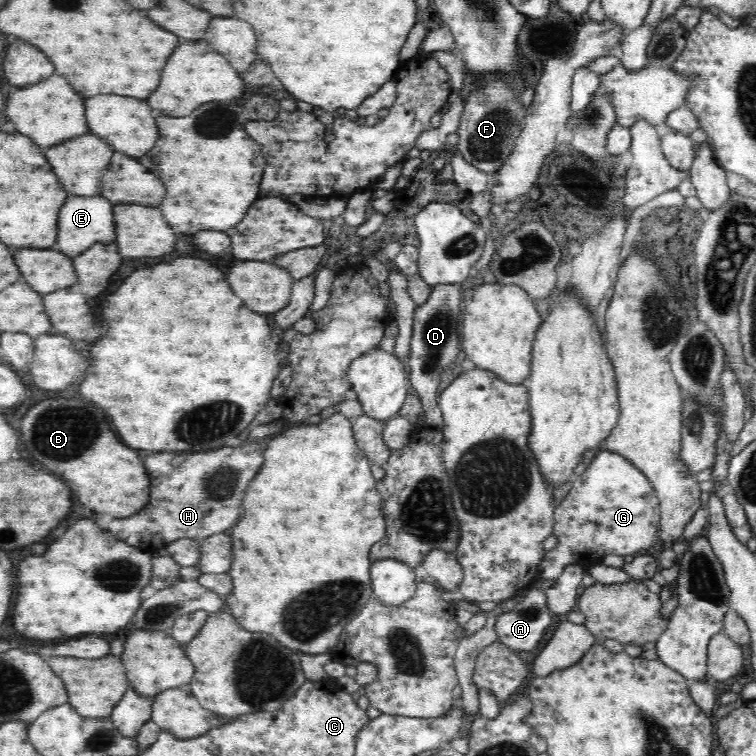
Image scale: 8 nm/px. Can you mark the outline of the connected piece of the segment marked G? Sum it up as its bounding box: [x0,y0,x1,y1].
[539,449,660,580]

